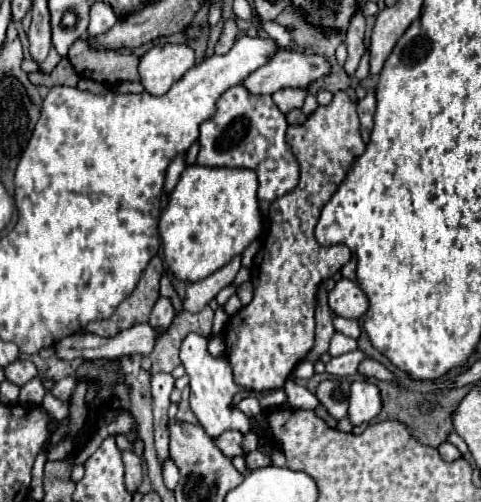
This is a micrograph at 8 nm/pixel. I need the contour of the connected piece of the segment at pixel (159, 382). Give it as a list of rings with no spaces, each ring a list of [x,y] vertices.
[[[157,373],[151,379],[153,393],[153,429],[155,429],[155,451],[159,463],[163,465],[169,459],[169,435],[167,435],[167,409],[171,405],[169,395],[175,387],[175,379],[169,373]]]

